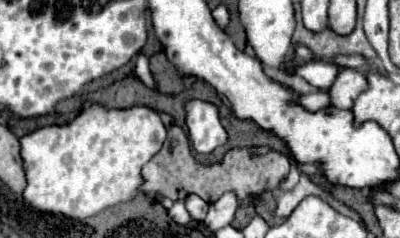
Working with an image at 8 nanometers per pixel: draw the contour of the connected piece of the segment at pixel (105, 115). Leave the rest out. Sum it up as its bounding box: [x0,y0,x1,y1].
[20,104,166,218]

